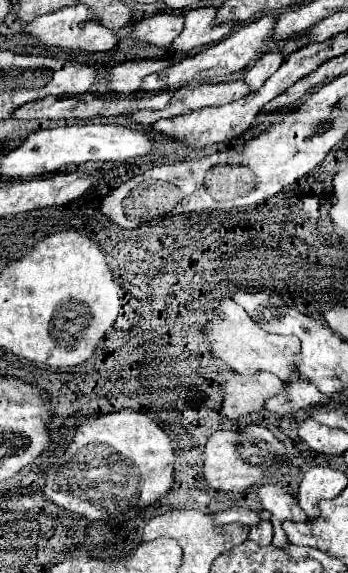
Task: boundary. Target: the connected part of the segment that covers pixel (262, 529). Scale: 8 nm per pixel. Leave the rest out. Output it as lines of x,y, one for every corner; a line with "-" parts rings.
263,521
257,527
251,527
249,539
253,539
255,543
259,543
259,545
271,545
271,537
273,537
273,529
271,529
269,521

